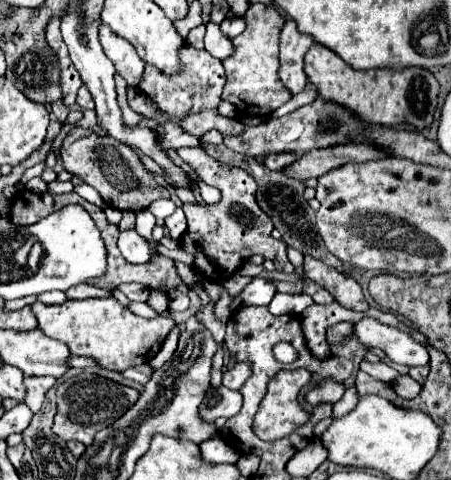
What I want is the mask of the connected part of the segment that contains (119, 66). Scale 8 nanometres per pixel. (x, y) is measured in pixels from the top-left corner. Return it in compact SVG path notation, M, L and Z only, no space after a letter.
M101 22L99 39L105 54L113 62L116 72L127 81L129 87L137 87L141 83L145 63L140 59L132 45L119 37Z

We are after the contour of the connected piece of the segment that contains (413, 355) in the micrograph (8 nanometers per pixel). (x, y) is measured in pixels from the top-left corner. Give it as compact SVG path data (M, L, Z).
M361 319L355 325L355 337L369 347L383 349L395 363L407 367L429 365L429 353L421 343L417 343L409 333L383 325L375 319Z

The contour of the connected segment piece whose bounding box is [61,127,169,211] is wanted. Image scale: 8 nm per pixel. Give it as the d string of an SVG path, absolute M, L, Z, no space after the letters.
M73 127L63 141L61 159L71 175L93 185L101 193L103 201L113 209L141 211L147 209L153 201L169 197L169 191L157 183L155 175L149 169L145 169L139 155L129 145L121 145L113 137L101 137L89 129Z

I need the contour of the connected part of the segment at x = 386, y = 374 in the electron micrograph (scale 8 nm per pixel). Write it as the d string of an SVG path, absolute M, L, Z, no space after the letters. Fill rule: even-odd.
M361 361L361 369L365 371L365 373L369 373L371 377L375 377L375 379L379 379L379 381L385 381L385 383L391 383L399 373L393 369L393 367L389 367L387 363L383 363L383 361L379 361L379 363L369 363L369 361Z

